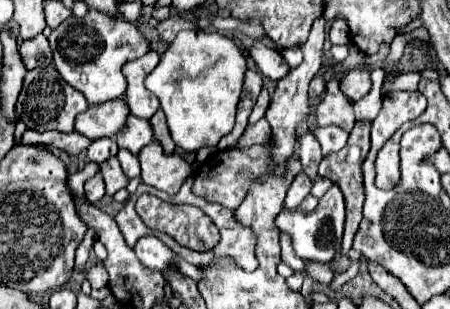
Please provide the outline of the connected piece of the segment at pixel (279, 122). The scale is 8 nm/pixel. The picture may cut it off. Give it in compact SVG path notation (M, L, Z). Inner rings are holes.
M317 18L311 26L311 34L307 44L301 44L303 52L303 62L289 72L285 80L277 82L277 88L271 96L271 104L265 112L265 118L271 126L271 144L267 146L251 146L251 148L229 148L229 150L217 150L209 160L205 160L195 176L193 192L197 196L203 196L209 202L219 202L221 206L235 210L247 196L249 188L263 178L267 172L273 172L277 176L283 176L287 170L287 160L297 152L299 142L297 138L309 132L307 126L307 114L309 114L309 96L307 96L307 86L311 78L321 70L321 50L325 42L325 20Z

